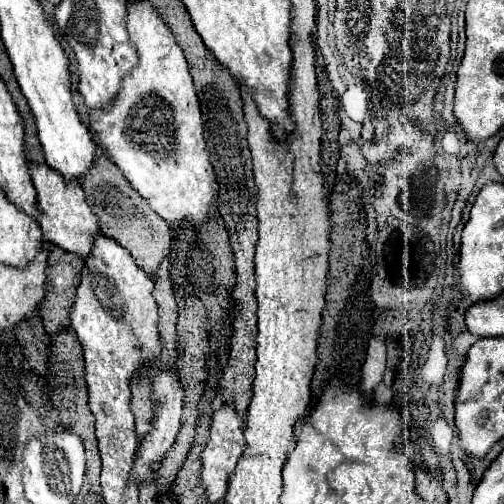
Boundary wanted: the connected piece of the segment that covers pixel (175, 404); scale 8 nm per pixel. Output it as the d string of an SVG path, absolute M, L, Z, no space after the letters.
M151 368L151 400L153 400L153 420L151 420L151 430L145 434L145 438L139 440L137 450L135 450L135 462L131 468L131 478L127 484L137 484L141 486L155 474L155 466L161 462L161 458L167 454L167 450L173 446L175 436L181 428L181 408L183 408L183 386L179 384L177 376L171 370L161 370L161 368Z

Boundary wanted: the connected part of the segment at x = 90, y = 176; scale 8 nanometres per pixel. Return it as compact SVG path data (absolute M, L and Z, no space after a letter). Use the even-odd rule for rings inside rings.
M99 154L95 160L95 166L91 166L91 170L87 172L87 178L83 178L83 182L79 182L87 204L91 206L93 214L97 216L99 228L105 236L115 238L125 250L131 252L131 256L135 258L135 262L139 262L139 266L153 278L161 258L169 252L169 244L171 244L171 230L167 226L167 222L151 210L151 206L147 204L145 198L141 198L131 184L125 180L125 176L121 174L121 170L105 156Z

